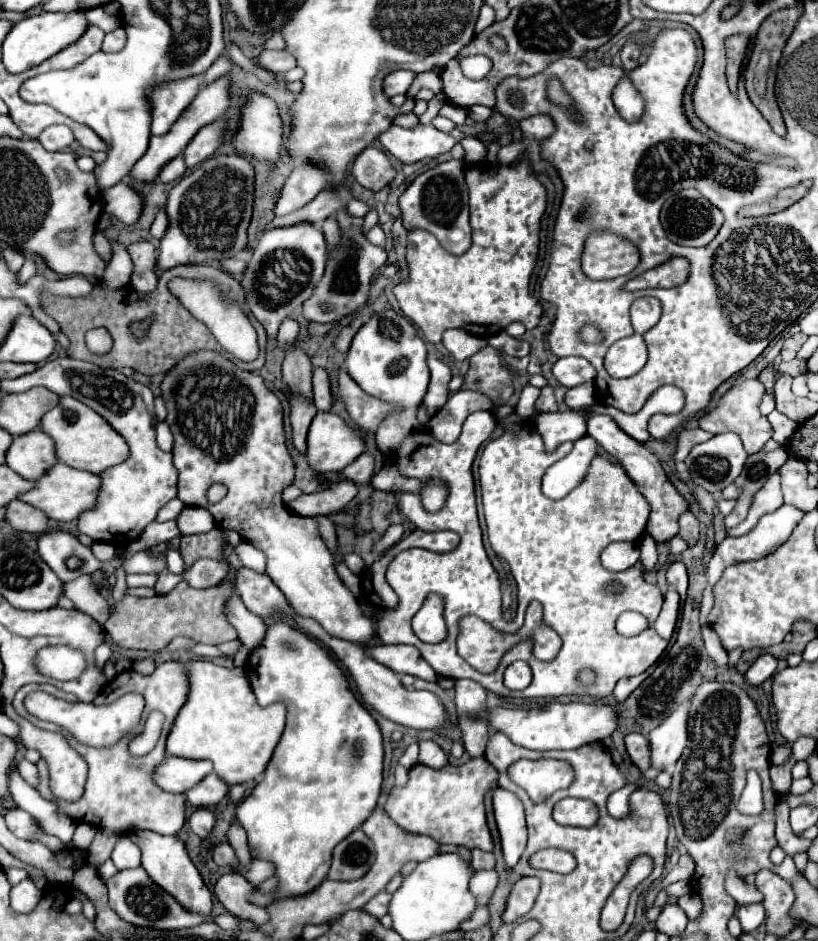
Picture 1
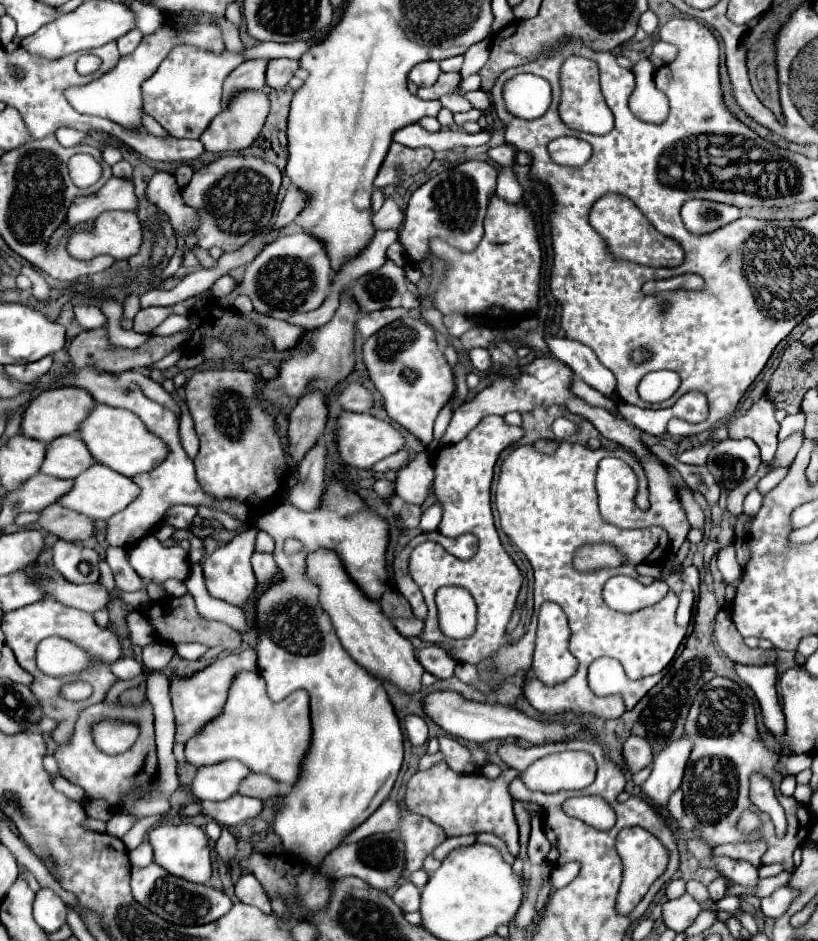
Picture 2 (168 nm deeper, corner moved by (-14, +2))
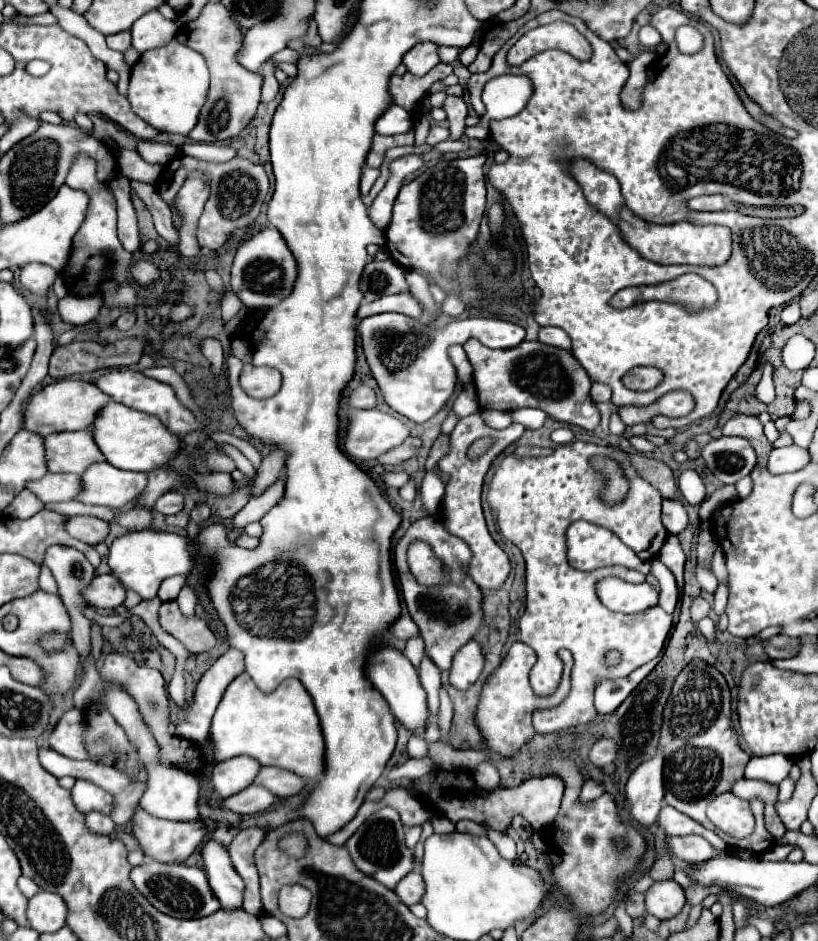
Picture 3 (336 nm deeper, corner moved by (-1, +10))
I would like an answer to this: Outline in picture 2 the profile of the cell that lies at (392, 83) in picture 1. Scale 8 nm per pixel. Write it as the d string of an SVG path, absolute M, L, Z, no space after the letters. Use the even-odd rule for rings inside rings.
M424 61L424 63L416 65L416 67L410 71L408 79L410 79L412 83L416 83L418 87L430 87L430 85L436 83L436 79L438 79L440 73L442 73L442 71L440 71L440 67L438 67L436 61Z

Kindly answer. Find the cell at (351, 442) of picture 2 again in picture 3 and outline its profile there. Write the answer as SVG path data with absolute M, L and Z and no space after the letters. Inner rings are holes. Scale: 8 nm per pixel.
M355 409L349 413L349 417L351 417L351 423L345 437L345 451L355 461L373 461L379 455L391 451L393 447L399 447L409 437L409 427L401 419L397 419L395 415L383 413L379 409L367 409L367 411Z

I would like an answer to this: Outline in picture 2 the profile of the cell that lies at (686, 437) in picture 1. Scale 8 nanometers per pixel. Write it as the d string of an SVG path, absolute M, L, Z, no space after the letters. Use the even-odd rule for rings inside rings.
M706 443L706 445L700 445L700 447L696 447L696 449L690 449L690 451L682 453L678 459L680 459L682 463L690 463L690 465L704 465L710 449L712 449L712 443Z

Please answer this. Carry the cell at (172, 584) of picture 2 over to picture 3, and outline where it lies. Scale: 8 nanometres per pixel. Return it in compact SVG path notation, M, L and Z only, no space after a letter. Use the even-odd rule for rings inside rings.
M184 586L176 601L184 616L191 617L195 614L195 607L198 600L193 588Z

